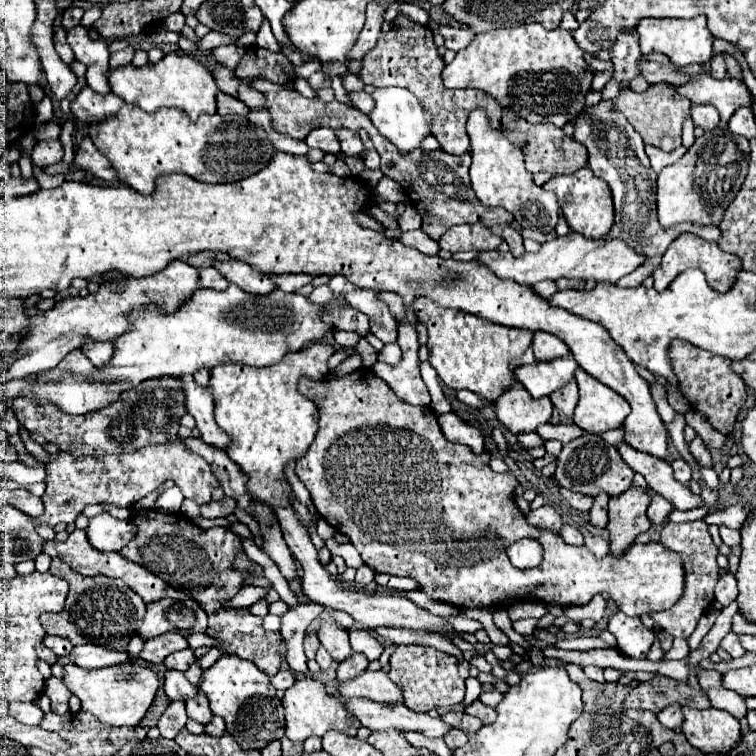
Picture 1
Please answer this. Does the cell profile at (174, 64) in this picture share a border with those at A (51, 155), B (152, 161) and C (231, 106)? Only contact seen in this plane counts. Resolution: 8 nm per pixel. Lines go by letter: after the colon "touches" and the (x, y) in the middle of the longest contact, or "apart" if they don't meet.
A: apart
B: touches (171, 107)
C: touches (216, 101)

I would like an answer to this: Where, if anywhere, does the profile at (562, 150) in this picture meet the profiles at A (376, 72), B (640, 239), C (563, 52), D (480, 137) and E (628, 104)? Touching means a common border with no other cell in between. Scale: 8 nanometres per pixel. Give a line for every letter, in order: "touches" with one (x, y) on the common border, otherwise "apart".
A: touches (500, 118)
B: touches (583, 146)
C: touches (532, 122)
D: touches (519, 148)
E: apart

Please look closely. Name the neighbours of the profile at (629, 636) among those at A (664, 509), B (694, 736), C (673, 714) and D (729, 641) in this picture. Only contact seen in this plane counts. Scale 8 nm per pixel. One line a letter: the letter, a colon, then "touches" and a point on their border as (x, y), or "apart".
A: apart
B: apart
C: apart
D: apart

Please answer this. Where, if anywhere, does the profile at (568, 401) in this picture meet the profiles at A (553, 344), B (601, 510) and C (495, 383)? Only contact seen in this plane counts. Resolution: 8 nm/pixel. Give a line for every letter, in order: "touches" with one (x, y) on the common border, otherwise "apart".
A: apart
B: apart
C: apart

